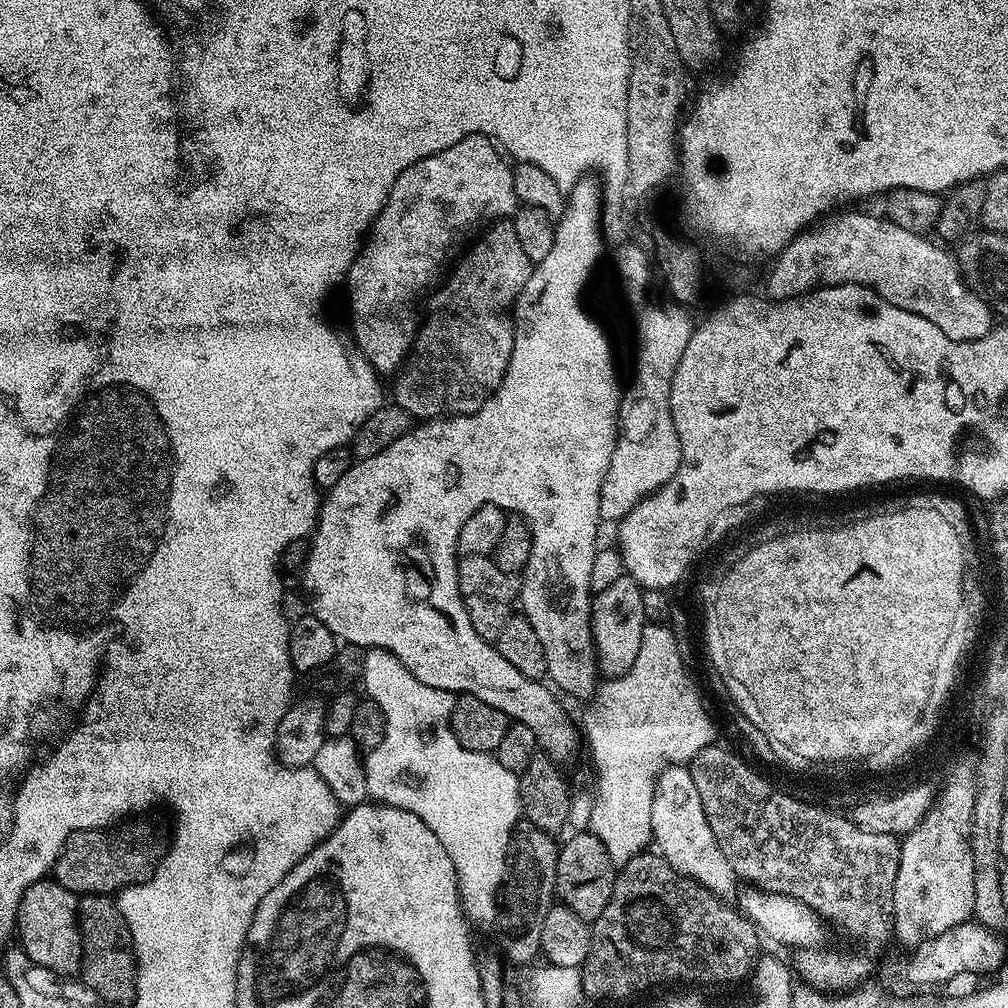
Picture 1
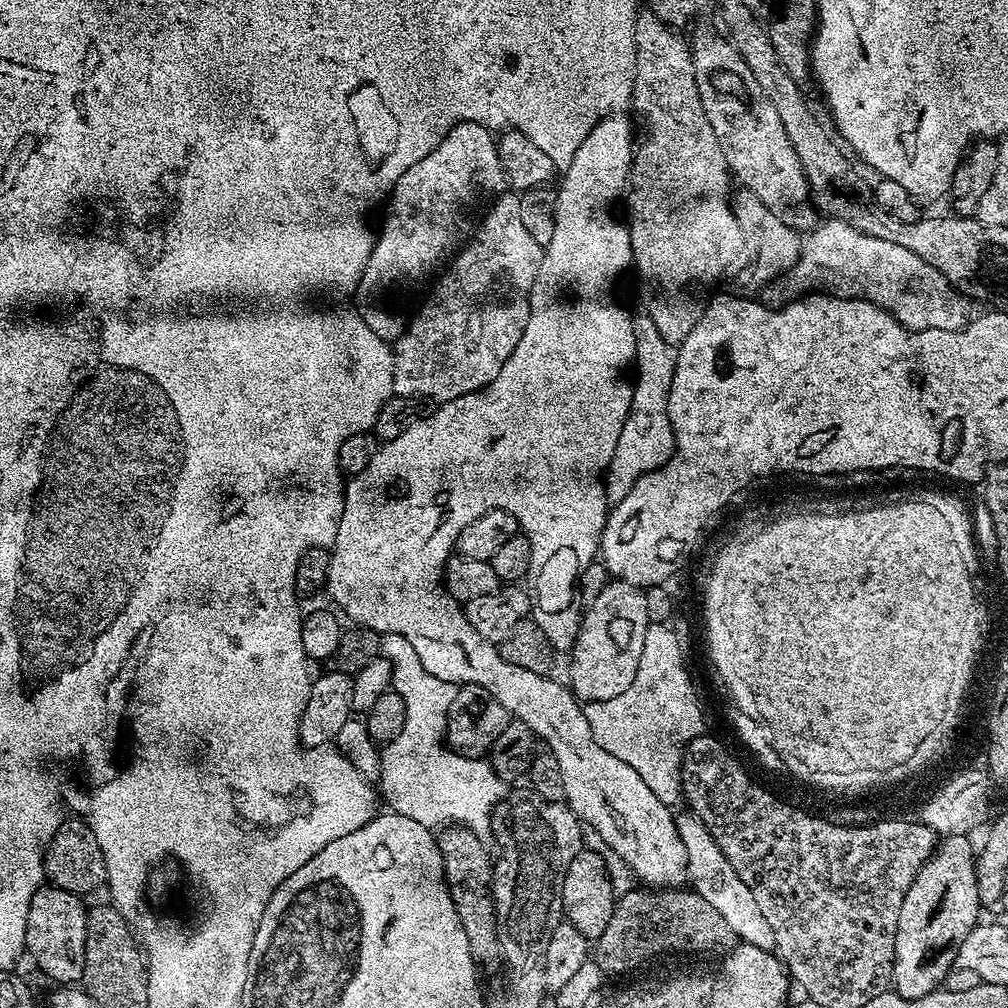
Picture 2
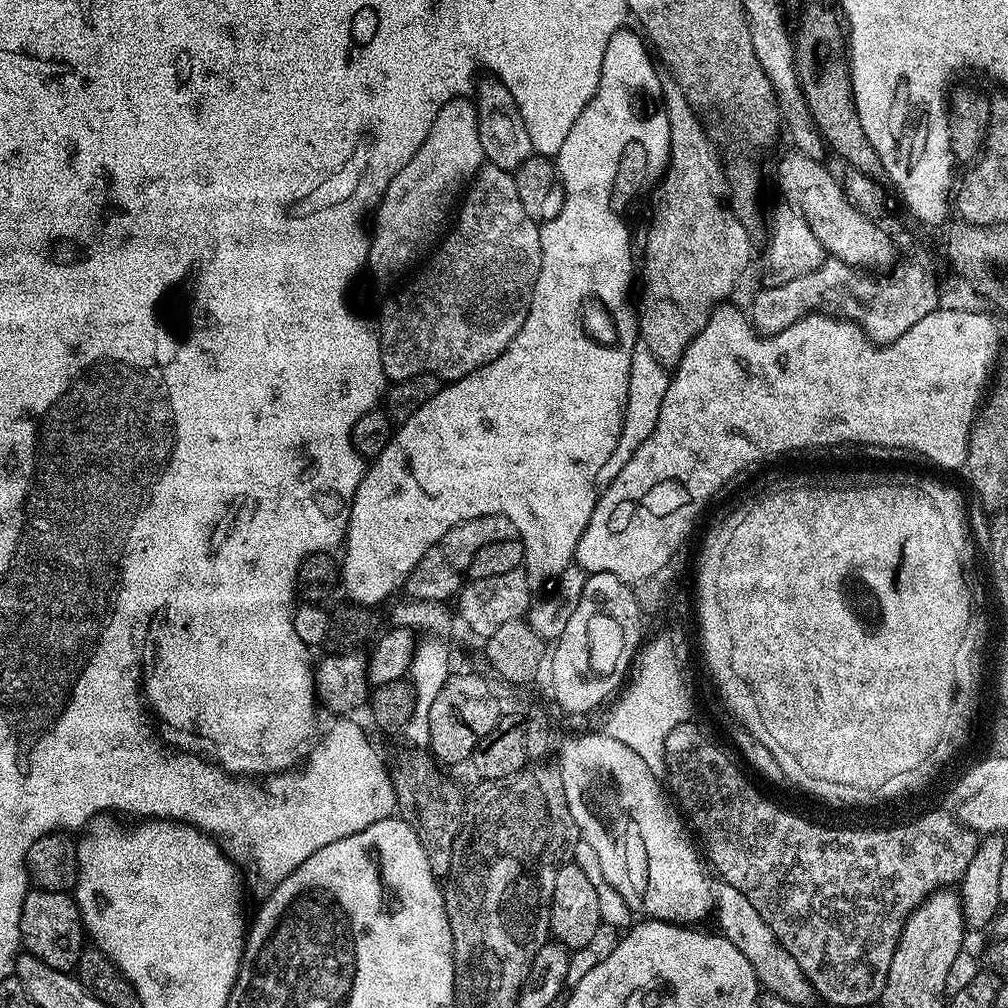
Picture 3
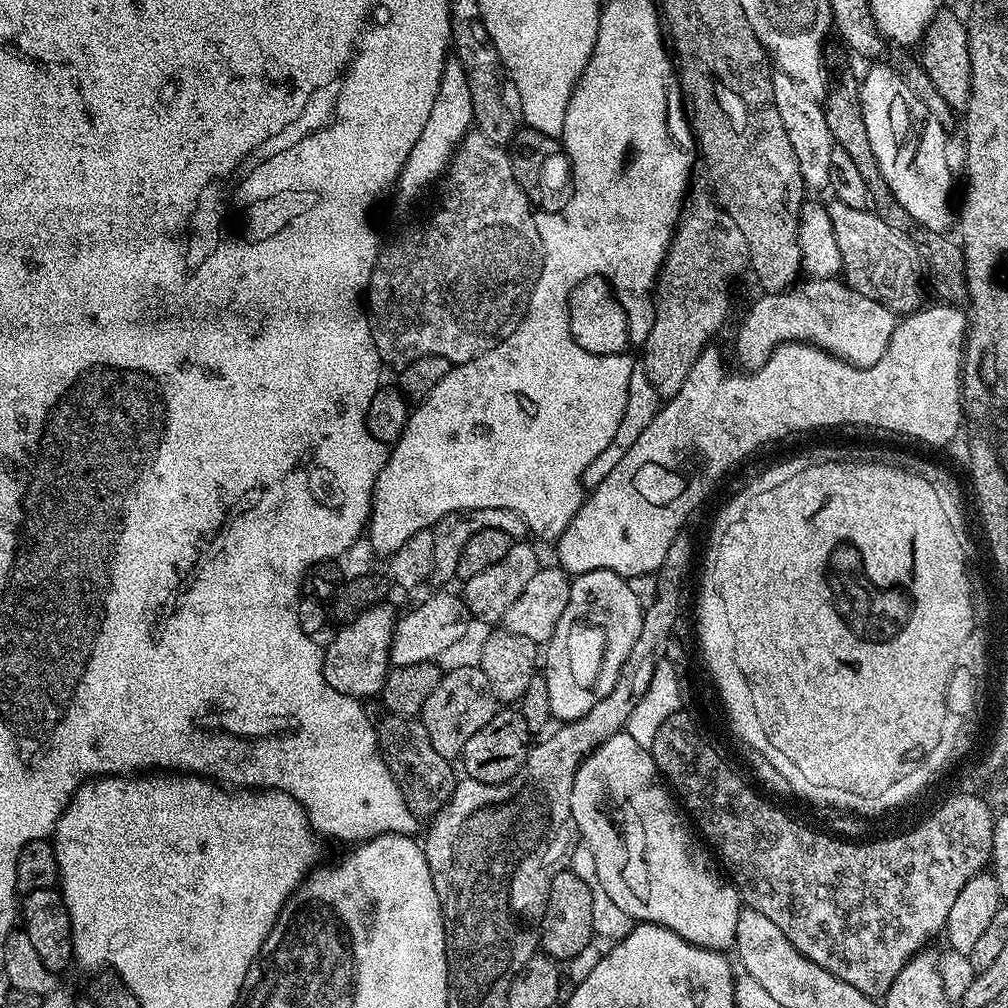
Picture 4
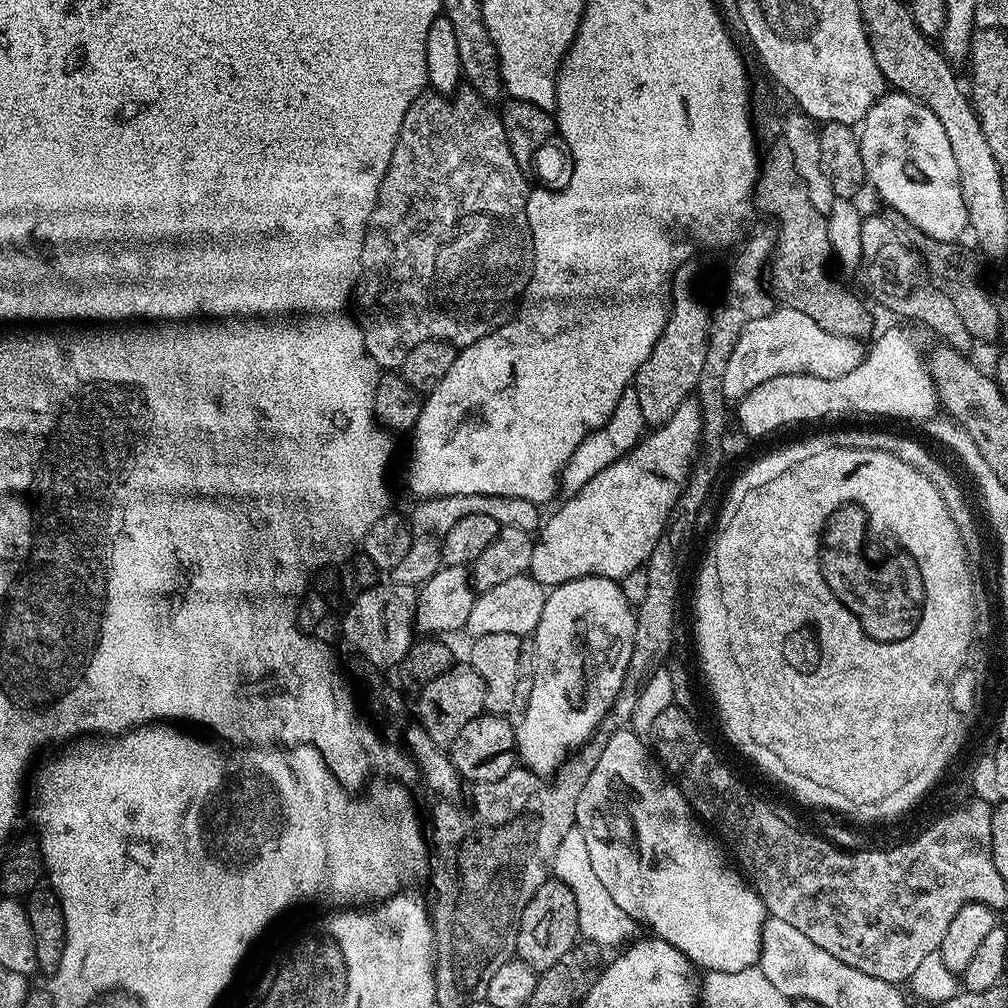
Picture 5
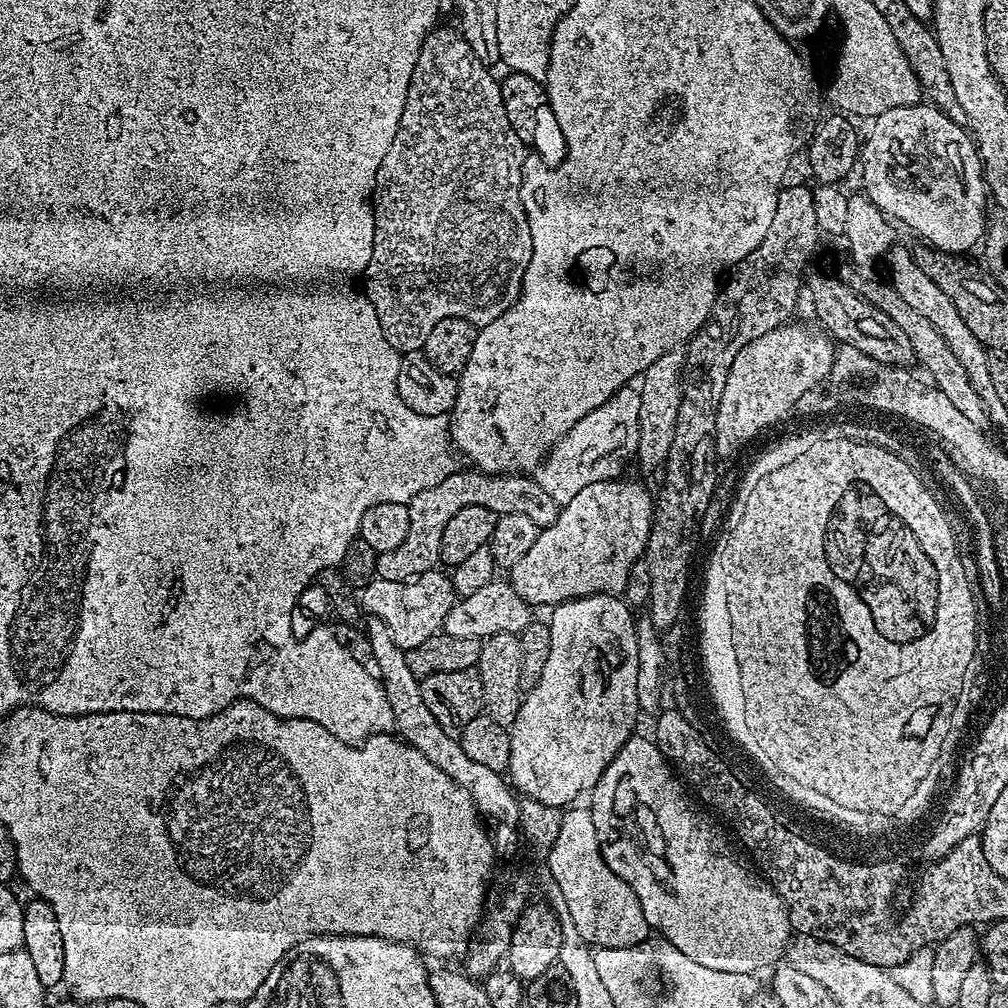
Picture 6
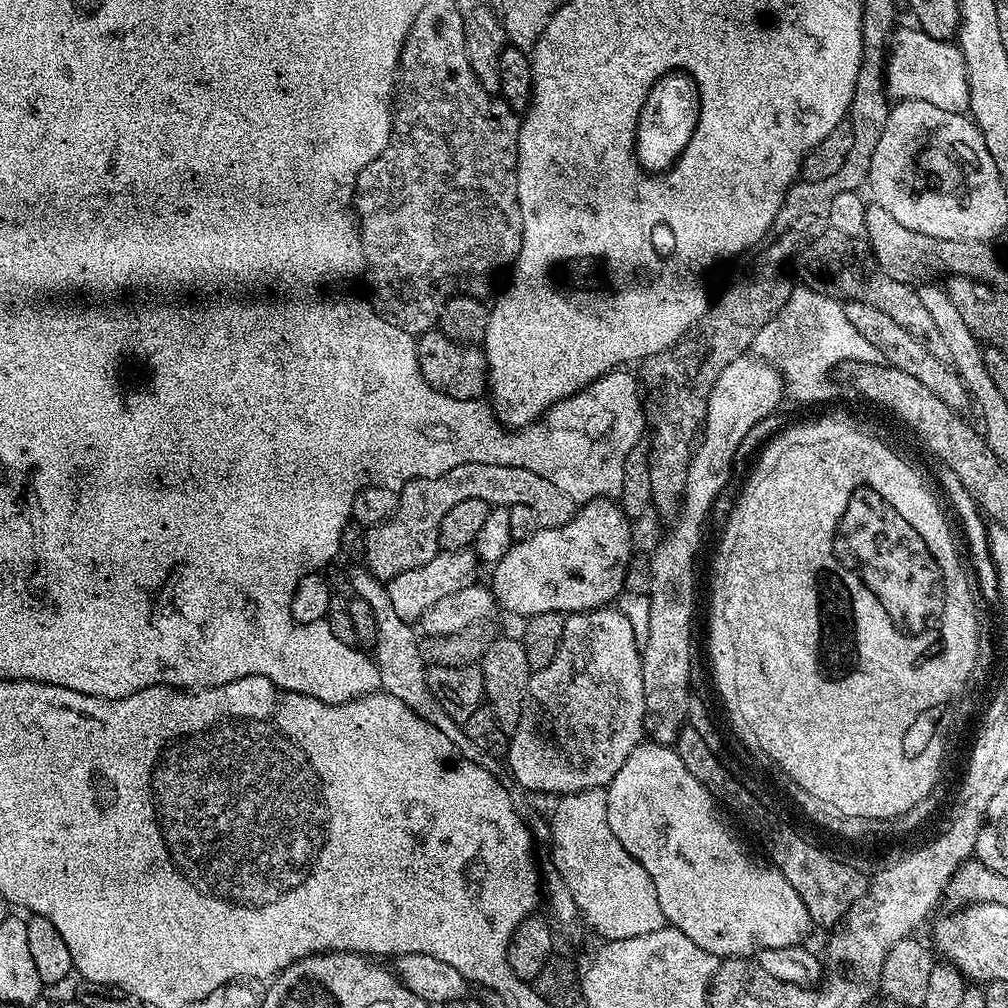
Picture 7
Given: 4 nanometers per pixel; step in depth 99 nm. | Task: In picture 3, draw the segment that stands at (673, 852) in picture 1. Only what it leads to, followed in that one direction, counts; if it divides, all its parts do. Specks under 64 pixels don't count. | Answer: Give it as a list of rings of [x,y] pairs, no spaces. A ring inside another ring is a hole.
[[[721,883],[719,887],[714,892],[714,916],[720,919],[719,931],[727,940],[734,942],[734,946],[738,946],[738,950],[742,950],[746,958],[750,958],[750,966],[754,966],[763,989],[784,1001],[804,1006],[810,998],[813,999],[814,993],[812,984],[806,979],[801,967],[778,943],[768,923],[760,917],[758,910],[754,910],[754,906],[750,906],[750,898],[746,898],[742,890],[734,890],[734,886],[725,883]]]

